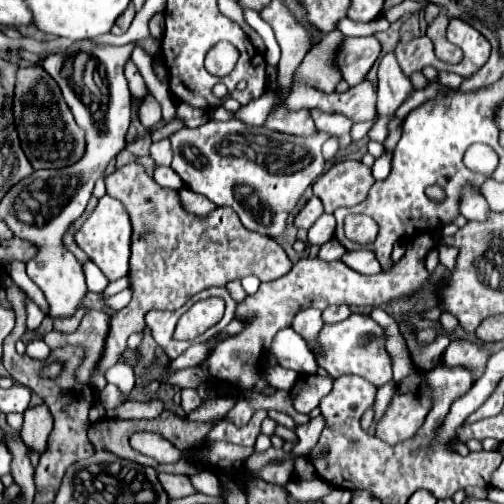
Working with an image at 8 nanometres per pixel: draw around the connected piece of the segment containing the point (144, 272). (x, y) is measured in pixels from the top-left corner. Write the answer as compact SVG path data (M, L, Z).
M130 162L118 170L114 170L110 176L106 176L106 192L118 200L124 200L124 206L130 212L130 220L132 220L132 228L134 228L132 230L132 256L130 256L130 286L134 290L134 296L132 296L130 304L126 308L122 308L120 312L116 312L110 320L110 334L106 340L104 356L100 360L100 368L96 370L96 374L90 380L90 384L94 386L96 392L100 392L106 386L104 370L108 370L110 366L114 366L120 360L120 354L126 350L128 336L134 332L140 332L144 328L144 314L148 310L152 310L152 308L178 310L194 294L198 294L204 288L224 286L226 282L244 278L248 274L258 276L262 282L272 282L272 280L278 280L284 274L288 274L292 268L292 262L286 256L286 252L282 250L282 246L274 238L246 230L240 224L240 218L236 216L236 212L232 212L232 208L228 208L228 206L216 208L214 212L210 212L210 216L206 220L190 216L180 206L178 192L156 184L156 180L152 176L148 176L144 166L138 162Z

